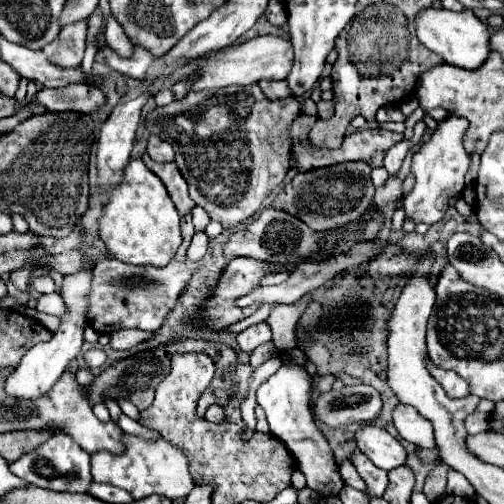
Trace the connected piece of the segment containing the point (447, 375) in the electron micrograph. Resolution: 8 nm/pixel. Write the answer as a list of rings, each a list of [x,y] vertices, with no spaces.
[[[431,359],[427,361],[427,371],[431,373],[433,379],[437,379],[441,383],[441,387],[445,389],[445,393],[453,399],[459,399],[459,397],[467,397],[469,395],[469,385],[463,377],[459,377],[455,371],[445,371],[445,369],[439,369]]]

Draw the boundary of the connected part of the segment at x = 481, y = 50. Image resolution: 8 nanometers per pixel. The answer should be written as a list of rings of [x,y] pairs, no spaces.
[[[433,7],[425,9],[417,17],[417,37],[427,49],[441,55],[445,63],[461,69],[479,69],[489,57],[489,37],[491,37],[489,29],[473,15],[473,11],[467,9],[461,13],[453,13],[447,9],[433,9]]]

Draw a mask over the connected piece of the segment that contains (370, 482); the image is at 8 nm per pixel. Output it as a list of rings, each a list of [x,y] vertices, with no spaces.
[[[355,451],[353,453],[353,465],[357,469],[357,473],[365,479],[367,487],[369,487],[369,495],[375,495],[375,497],[381,497],[389,485],[389,479],[387,479],[387,471],[383,469],[377,469],[361,451]]]

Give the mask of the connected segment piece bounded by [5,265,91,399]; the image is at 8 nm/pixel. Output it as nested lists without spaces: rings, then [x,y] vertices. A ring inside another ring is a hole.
[[[83,265],[83,269],[77,271],[75,275],[65,275],[63,277],[61,299],[63,299],[63,303],[67,307],[67,313],[61,317],[61,325],[53,333],[51,341],[39,343],[31,351],[25,353],[25,357],[17,365],[17,369],[11,375],[11,379],[7,379],[7,385],[5,385],[7,395],[11,395],[15,399],[35,399],[35,397],[41,397],[61,377],[61,373],[67,369],[67,365],[79,355],[81,345],[83,345],[83,331],[89,325],[87,323],[89,293],[91,293],[91,265]]]

